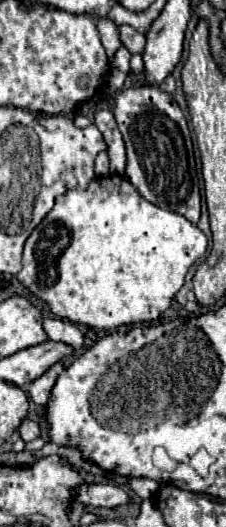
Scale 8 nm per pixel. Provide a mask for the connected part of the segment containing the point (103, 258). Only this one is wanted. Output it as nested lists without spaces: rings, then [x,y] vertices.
[[[112,174],[94,178],[86,190],[72,190],[56,198],[54,208],[26,240],[22,270],[16,278],[44,300],[58,318],[90,328],[116,330],[118,326],[160,318],[184,284],[188,268],[206,252],[206,246],[208,240],[196,224],[150,204],[124,176]]]

